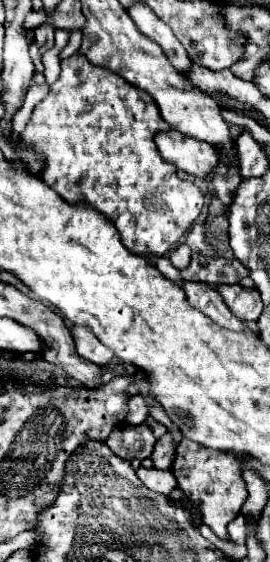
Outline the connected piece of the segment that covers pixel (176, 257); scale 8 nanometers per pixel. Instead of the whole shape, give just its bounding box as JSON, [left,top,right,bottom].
[170,243,190,269]

